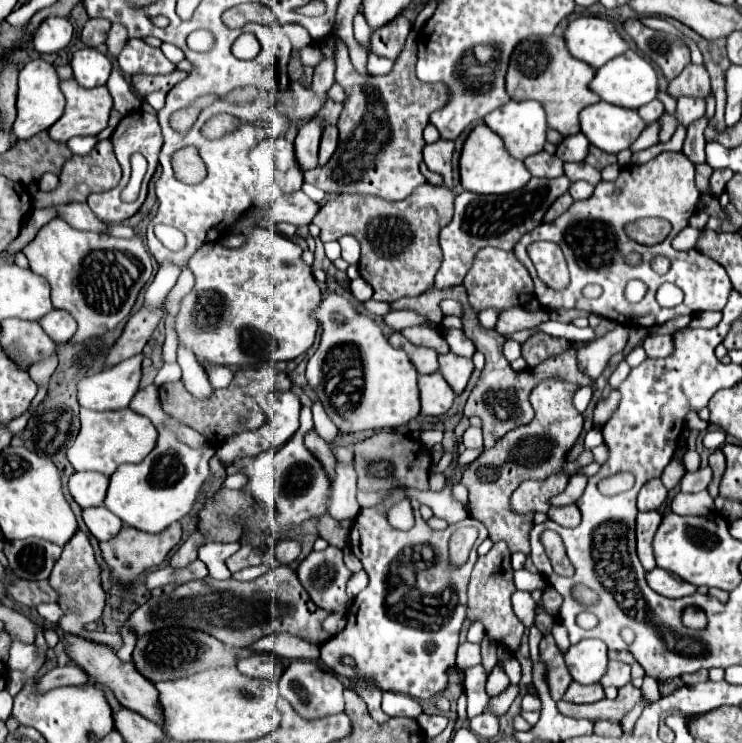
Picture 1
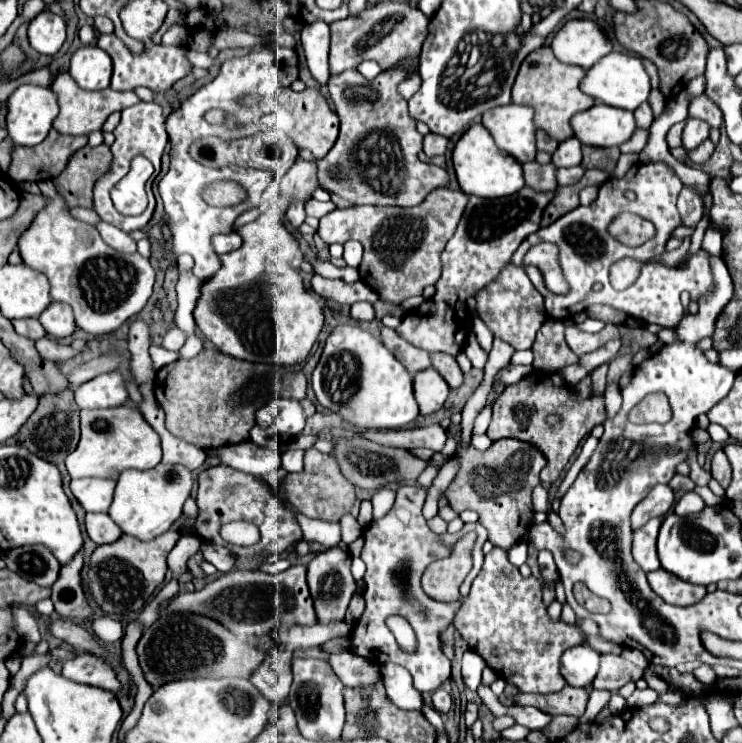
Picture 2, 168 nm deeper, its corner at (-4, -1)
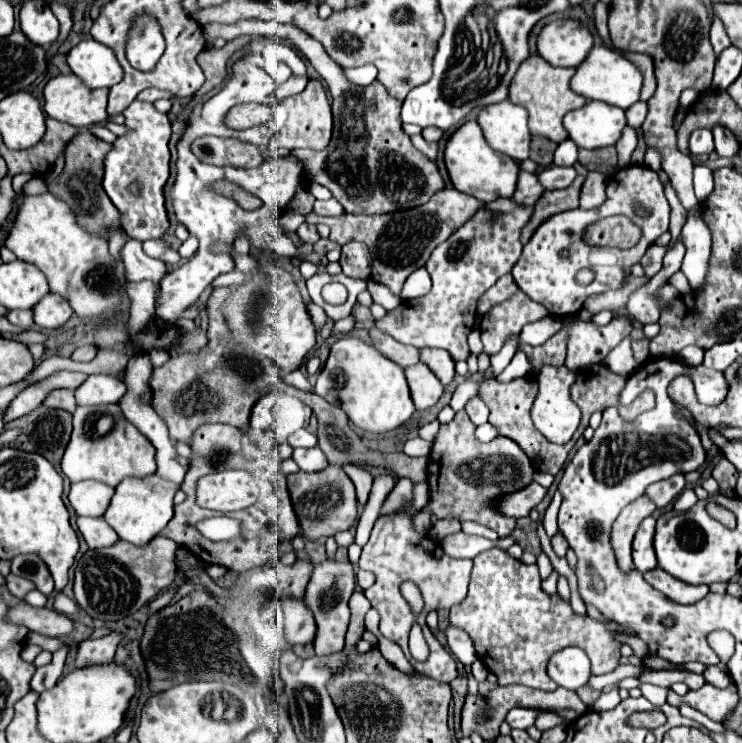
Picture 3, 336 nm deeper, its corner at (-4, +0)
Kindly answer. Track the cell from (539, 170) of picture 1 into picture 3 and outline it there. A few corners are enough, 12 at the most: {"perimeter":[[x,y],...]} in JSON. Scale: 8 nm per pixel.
{"perimeter":[[520,171],[514,201],[534,205],[544,193],[536,173]]}

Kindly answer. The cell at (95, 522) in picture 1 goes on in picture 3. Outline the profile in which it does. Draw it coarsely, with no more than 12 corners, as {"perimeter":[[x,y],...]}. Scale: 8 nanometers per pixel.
{"perimeter":[[78,517],[90,549],[110,547],[118,533],[102,517]]}

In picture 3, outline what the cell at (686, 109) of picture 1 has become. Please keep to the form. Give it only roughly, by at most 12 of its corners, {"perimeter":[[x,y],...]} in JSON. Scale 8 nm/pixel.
{"perimeter":[[694,129],[690,153],[708,155],[714,151],[712,131]]}

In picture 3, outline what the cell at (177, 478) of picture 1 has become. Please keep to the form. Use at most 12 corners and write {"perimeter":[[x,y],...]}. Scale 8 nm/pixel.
{"perimeter":[[128,477],[104,519],[132,545],[152,541],[174,515],[180,485]]}

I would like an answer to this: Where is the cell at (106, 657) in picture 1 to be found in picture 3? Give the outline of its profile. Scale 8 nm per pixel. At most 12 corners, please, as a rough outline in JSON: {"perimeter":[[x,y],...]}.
{"perimeter":[[10,607],[8,621],[48,637],[68,637],[70,617],[54,609]]}

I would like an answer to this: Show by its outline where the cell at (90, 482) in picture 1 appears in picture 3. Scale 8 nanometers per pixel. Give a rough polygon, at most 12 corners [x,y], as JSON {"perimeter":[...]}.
{"perimeter":[[72,483],[68,499],[78,515],[102,517],[114,489]]}

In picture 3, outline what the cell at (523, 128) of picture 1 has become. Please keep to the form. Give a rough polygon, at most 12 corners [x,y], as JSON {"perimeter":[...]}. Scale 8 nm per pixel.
{"perimeter":[[510,101],[478,115],[488,145],[518,163],[530,155],[528,111]]}

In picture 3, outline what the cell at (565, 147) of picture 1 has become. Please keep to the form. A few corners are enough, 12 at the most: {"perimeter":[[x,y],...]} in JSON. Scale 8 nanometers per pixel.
{"perimeter":[[566,139],[554,153],[554,165],[572,167],[578,161],[578,147]]}

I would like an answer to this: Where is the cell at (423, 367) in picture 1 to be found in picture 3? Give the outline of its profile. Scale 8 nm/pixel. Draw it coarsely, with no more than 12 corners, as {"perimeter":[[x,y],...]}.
{"perimeter":[[378,327],[370,329],[372,345],[400,367],[420,361],[416,347],[398,343]]}

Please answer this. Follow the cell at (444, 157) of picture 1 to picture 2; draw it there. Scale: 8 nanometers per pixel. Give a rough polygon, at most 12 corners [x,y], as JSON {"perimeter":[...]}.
{"perimeter":[[440,134],[424,136],[426,156],[446,152],[448,138]]}

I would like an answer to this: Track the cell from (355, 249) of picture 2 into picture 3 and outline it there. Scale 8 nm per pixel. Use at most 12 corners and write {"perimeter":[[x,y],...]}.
{"perimeter":[[358,241],[342,247],[340,265],[348,277],[370,277],[368,247]]}

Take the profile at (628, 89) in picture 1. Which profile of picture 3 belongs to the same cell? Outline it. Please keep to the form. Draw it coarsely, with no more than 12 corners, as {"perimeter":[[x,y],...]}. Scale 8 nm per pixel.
{"perimeter":[[594,47],[572,91],[628,109],[642,73],[624,55]]}

